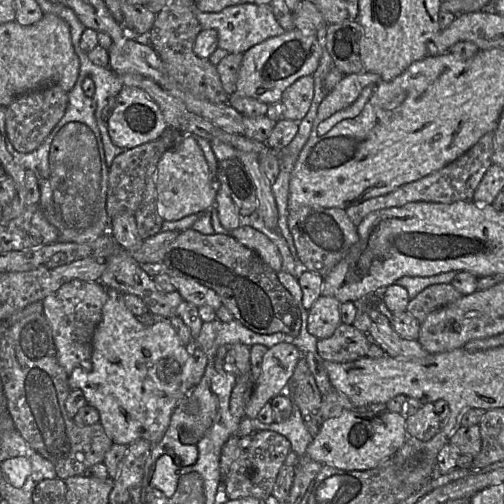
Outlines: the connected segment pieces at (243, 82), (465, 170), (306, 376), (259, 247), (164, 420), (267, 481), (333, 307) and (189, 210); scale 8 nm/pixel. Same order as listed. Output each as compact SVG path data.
M298 29L268 38L243 53L236 82L236 93L266 104L279 105L284 90L303 76L312 75L323 51L322 33L303 33Z
M494 131L483 135L478 142L459 158L443 168L416 181L404 184L393 192L367 199L359 204L347 207L346 213L351 222L358 226L362 220L372 212L403 206L409 202L436 202L449 204L456 201L473 201L475 190L481 182L485 172L493 164Z
M303 355L296 364L287 393L282 395L289 395L292 402L298 407L307 430L315 437L321 426L322 395Z
M239 226L228 234L256 252L276 273L282 270L282 258L277 247L260 231L251 226Z
M107 289L108 298L102 308L102 318L92 339L92 369L86 371L77 367L68 375L68 385L80 389L87 404L96 408L100 422L106 434L116 444L130 445L144 439L152 444L158 443L168 428L171 415L187 392L181 392L181 384L187 380L192 370L192 358L189 348L184 346L175 329L168 320L157 319L152 325L144 324L126 307L123 295Z
M256 431L240 437L235 450L235 459L231 464L228 476L223 480L225 497L229 500L244 497L267 500L272 495L279 470L284 465L290 451L289 440L274 431Z
M321 295L308 310L308 332L318 340L330 338L342 323L340 304L333 296Z
M183 134L181 139L161 156L157 163L155 187L159 213L167 221L202 214L214 206L217 194L216 180L193 135Z

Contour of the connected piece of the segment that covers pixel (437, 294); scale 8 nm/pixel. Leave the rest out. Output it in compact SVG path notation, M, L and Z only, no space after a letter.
M451 283L435 284L411 299L406 311L422 323L430 313L455 302L462 296Z

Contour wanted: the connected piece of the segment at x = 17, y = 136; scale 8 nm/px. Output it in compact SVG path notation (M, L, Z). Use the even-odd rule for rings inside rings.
M55 85L18 96L5 108L5 130L13 147L21 153L37 149L64 116L68 92Z

